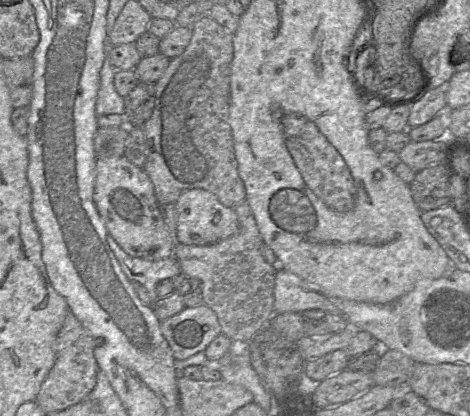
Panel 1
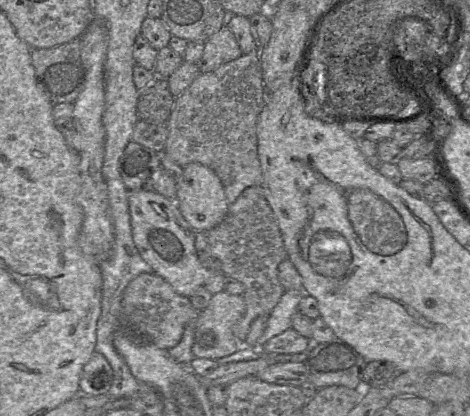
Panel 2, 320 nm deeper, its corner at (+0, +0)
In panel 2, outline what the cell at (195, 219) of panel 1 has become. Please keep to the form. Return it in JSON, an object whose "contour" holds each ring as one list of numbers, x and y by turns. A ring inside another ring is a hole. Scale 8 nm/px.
{"contour":[[196,162,183,168,177,182,175,201,186,222,196,232,207,232,218,226,226,217,229,207,220,178,213,170]]}

